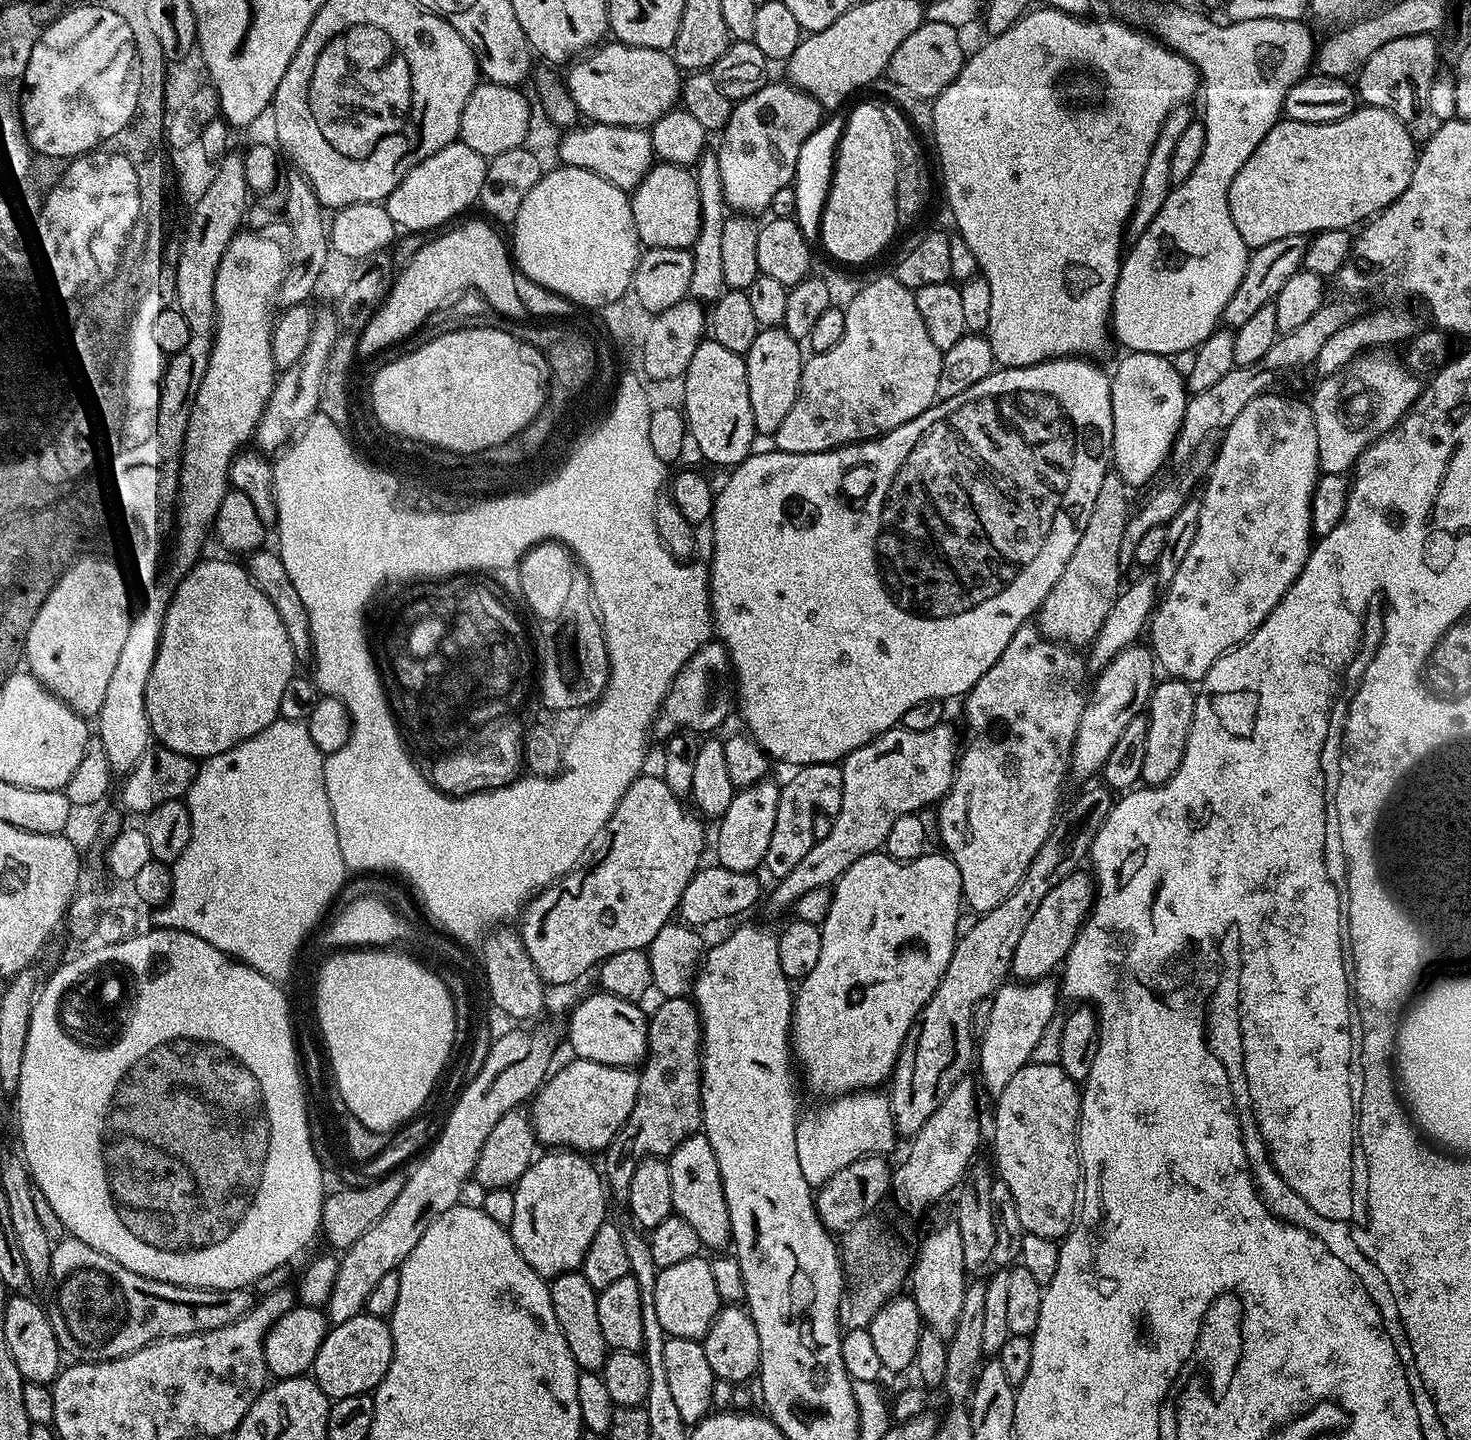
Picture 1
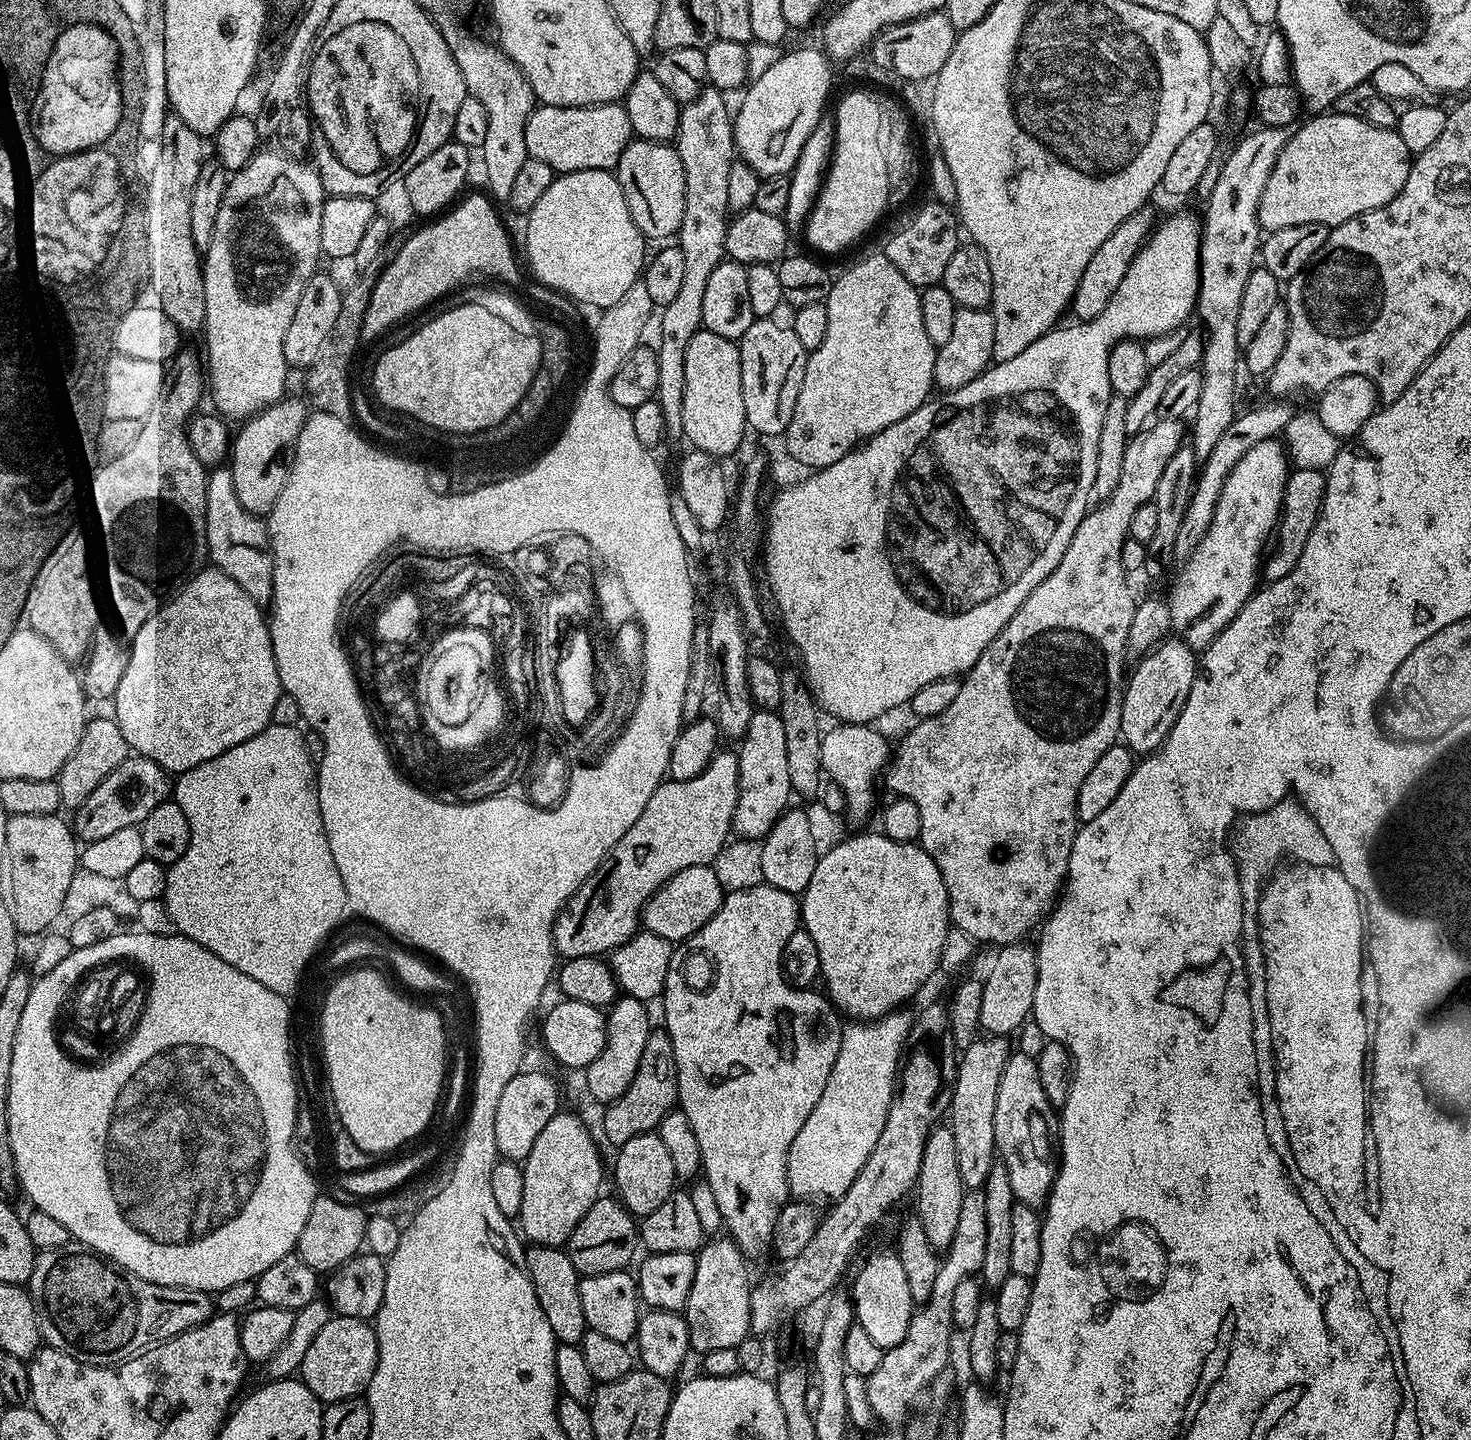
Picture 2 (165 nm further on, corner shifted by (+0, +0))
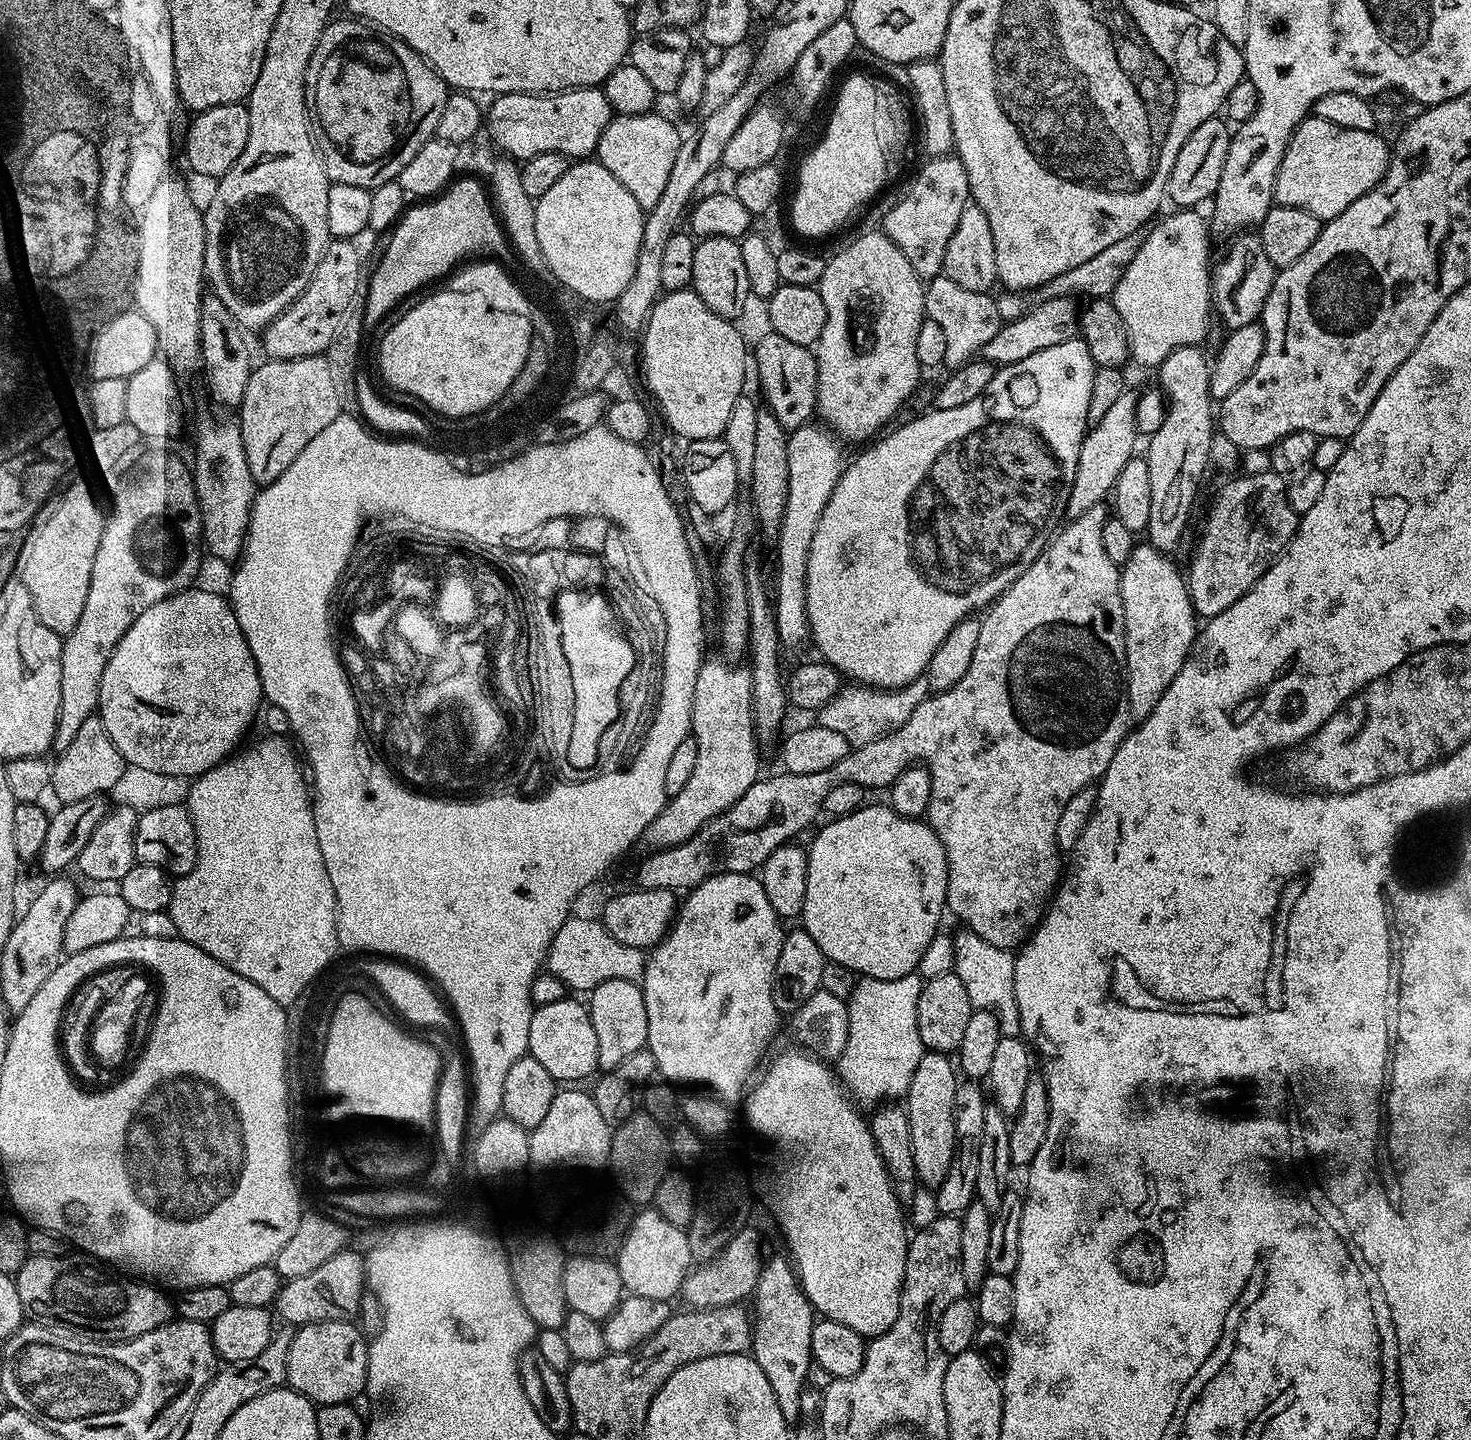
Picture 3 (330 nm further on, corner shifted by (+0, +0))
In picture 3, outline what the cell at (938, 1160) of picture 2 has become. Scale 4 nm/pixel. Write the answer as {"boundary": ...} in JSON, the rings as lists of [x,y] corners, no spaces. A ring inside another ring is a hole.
{"boundary":[[[925,1051],[914,1069],[914,1076],[910,1080],[906,1093],[906,1111],[910,1122],[910,1146],[914,1146],[914,1170],[916,1179],[921,1185],[924,1184],[929,1190],[940,1187],[950,1170],[950,1162],[956,1157],[956,1131],[954,1130],[954,1094],[958,1083],[958,1068],[952,1064],[947,1055],[942,1052]]]}

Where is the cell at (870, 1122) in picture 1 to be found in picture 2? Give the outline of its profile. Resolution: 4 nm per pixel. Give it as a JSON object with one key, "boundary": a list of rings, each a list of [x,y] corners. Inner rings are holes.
{"boundary":[[[897,1010],[877,1020],[845,1025],[838,1057],[822,1098],[810,1110],[810,1118],[802,1122],[802,1130],[798,1130],[798,1138],[794,1138],[788,1151],[788,1190],[797,1201],[839,1200],[850,1182],[858,1178],[858,1170],[866,1166],[866,1158],[878,1146],[882,1126],[886,1126],[890,1114],[892,1092],[913,1023],[912,1014]]]}

